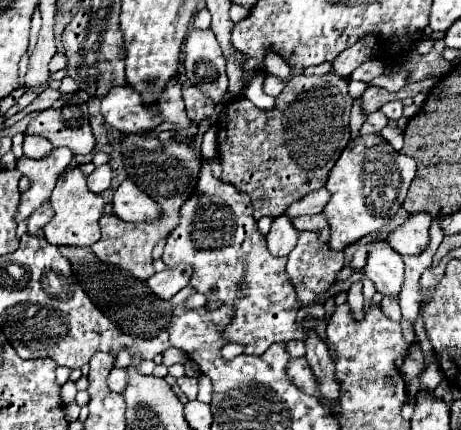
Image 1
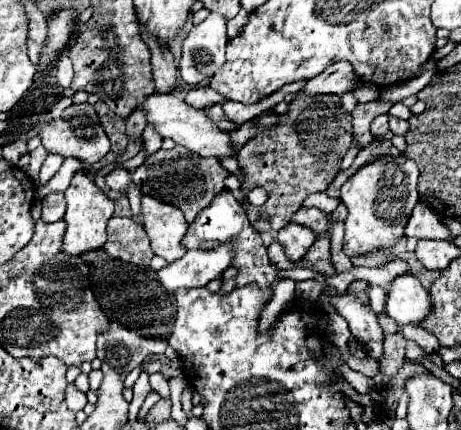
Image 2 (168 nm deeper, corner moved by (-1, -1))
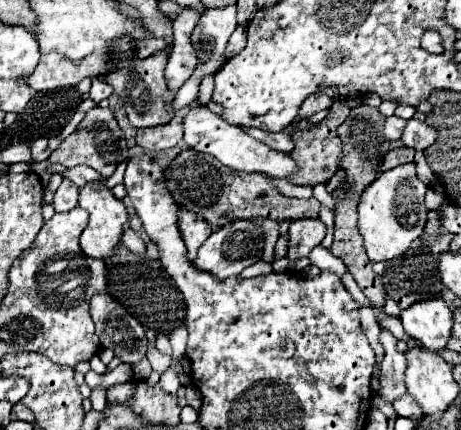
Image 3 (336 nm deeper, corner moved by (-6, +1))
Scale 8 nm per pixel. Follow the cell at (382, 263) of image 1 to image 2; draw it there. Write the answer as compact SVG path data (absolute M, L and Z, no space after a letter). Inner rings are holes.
M401 274L393 280L393 288L387 296L387 314L397 324L419 326L425 316L429 316L433 302L429 300L429 290L411 274Z

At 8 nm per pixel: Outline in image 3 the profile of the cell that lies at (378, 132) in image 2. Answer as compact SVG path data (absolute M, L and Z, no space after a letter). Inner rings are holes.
M396 114L388 116L386 124L384 124L384 136L386 136L386 140L398 140L402 136L404 126L406 126L406 120L398 118Z

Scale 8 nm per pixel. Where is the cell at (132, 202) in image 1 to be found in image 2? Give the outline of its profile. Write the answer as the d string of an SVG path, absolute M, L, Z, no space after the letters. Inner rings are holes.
M151 196L141 198L141 210L153 252L157 256L163 256L167 262L179 260L187 252L187 248L181 246L181 240L189 228L183 212Z

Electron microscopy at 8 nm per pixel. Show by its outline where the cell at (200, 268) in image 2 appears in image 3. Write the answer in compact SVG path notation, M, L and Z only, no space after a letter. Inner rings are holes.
M234 220L234 222L230 222L230 226L226 224L220 230L210 234L210 238L200 246L198 256L192 260L192 266L196 270L208 272L208 274L222 280L222 278L228 278L228 276L236 276L246 266L258 262L260 256L262 256L262 248L264 248L262 230L258 226L254 226L250 220Z

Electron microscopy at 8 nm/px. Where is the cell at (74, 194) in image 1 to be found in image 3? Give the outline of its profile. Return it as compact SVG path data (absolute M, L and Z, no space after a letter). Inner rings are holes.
M88 182L86 186L80 188L80 208L84 208L90 214L90 222L84 228L80 236L80 248L86 256L90 258L106 258L112 254L114 246L120 242L122 230L126 228L128 222L128 212L120 200L114 198L110 188L106 188L102 182Z

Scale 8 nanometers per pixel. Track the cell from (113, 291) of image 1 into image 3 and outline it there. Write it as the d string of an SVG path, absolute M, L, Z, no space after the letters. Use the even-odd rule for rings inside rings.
M118 244L114 254L104 258L104 264L106 264L106 280L108 280L106 292L120 306L124 306L128 314L140 320L144 328L154 330L158 334L170 334L174 328L184 324L186 304L184 304L182 292L174 286L174 282L160 266L160 262L150 260L148 256L136 256Z

